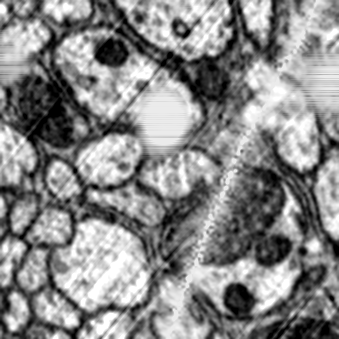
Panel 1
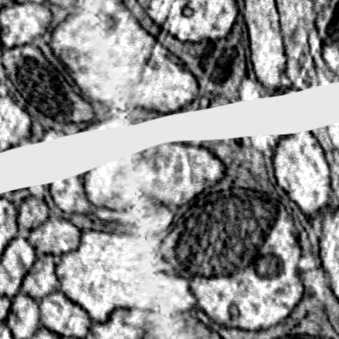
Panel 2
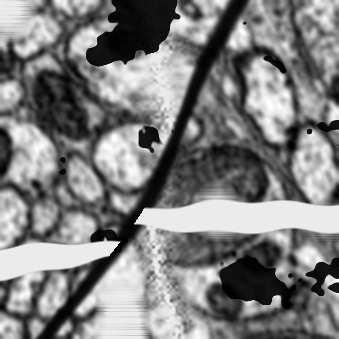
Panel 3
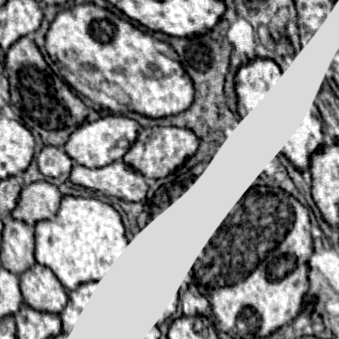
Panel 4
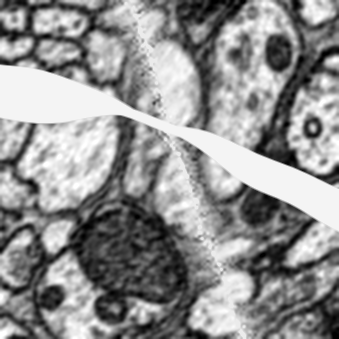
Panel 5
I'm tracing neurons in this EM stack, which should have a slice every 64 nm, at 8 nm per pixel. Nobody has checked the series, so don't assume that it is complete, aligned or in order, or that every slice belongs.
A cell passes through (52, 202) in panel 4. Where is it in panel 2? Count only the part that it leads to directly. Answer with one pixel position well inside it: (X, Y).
(59, 236)

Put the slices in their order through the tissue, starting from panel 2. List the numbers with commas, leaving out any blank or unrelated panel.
2, 5, 1, 3, 4

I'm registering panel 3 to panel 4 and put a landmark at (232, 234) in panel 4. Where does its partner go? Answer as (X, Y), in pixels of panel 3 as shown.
(199, 189)

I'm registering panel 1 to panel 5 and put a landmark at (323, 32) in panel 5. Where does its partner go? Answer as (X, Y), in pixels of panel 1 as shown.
(99, 0)

